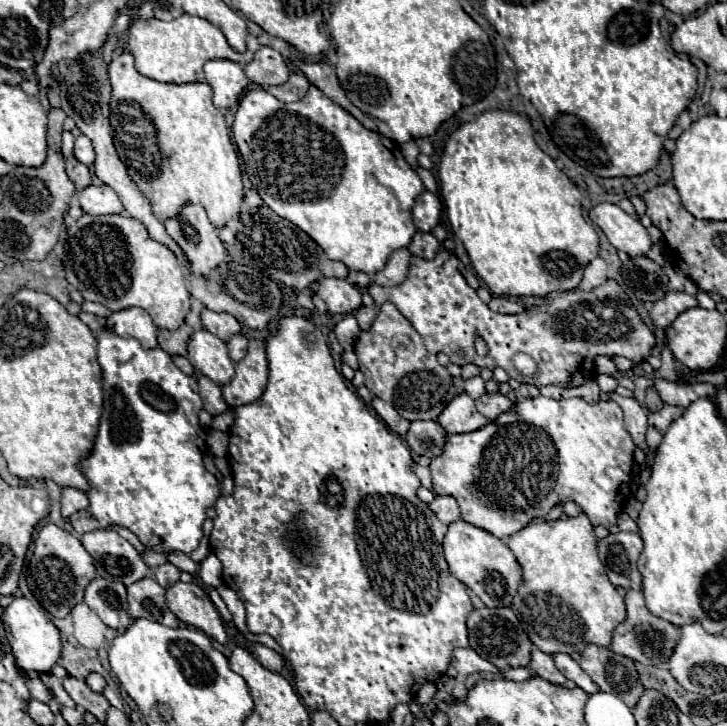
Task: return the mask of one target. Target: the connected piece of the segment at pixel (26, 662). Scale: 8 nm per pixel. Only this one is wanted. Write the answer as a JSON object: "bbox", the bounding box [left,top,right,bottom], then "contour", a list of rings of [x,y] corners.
{"bbox":[3,598,61,672],"contour":[[[15,598],[3,614],[3,624],[9,636],[9,644],[13,648],[17,666],[23,668],[25,672],[35,670],[35,672],[51,672],[51,668],[57,664],[61,658],[61,634],[57,626],[47,618],[43,610],[39,610],[33,602],[27,598]]]}

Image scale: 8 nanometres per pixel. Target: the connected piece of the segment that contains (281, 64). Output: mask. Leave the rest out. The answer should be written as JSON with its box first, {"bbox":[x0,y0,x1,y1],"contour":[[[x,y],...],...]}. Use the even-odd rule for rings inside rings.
{"bbox":[245,46,291,88],"contour":[[[261,46],[259,52],[255,52],[255,58],[251,60],[251,64],[245,66],[245,74],[251,82],[263,88],[283,84],[291,76],[283,56],[269,46]]]}

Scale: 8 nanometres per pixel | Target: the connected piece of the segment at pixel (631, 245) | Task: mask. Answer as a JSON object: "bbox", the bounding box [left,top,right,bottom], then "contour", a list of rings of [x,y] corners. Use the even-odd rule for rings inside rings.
{"bbox":[589,202,651,258],"contour":[[[609,202],[597,204],[595,208],[591,208],[589,218],[605,232],[605,236],[617,250],[627,252],[631,258],[645,256],[647,250],[651,248],[647,228],[637,218],[629,216],[615,204]]]}

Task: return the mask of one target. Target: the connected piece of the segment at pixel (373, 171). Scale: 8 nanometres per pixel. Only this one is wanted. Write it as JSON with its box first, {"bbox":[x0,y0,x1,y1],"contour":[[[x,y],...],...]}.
{"bbox":[233,86,425,274],"contour":[[[309,86],[307,94],[293,102],[293,104],[287,104],[287,102],[281,102],[277,100],[275,96],[271,96],[269,92],[265,92],[263,88],[255,88],[255,90],[249,90],[241,102],[239,102],[239,110],[235,114],[235,122],[233,122],[233,140],[243,156],[243,162],[245,162],[245,172],[251,180],[251,184],[255,186],[255,190],[259,192],[259,196],[263,198],[263,202],[275,212],[279,214],[281,218],[289,220],[291,224],[299,226],[303,232],[307,232],[323,250],[325,254],[331,258],[331,260],[341,260],[349,270],[359,270],[359,272],[365,272],[365,274],[375,274],[379,272],[385,262],[389,260],[389,256],[397,250],[397,248],[407,248],[411,244],[411,238],[415,234],[415,224],[413,224],[413,218],[411,218],[411,208],[415,204],[415,198],[425,190],[423,182],[419,180],[419,176],[415,174],[415,170],[405,162],[401,150],[397,144],[391,144],[389,140],[385,140],[383,136],[379,136],[377,132],[373,130],[367,130],[363,124],[359,124],[349,112],[345,112],[339,104],[335,104],[333,100],[329,100],[319,88],[315,86]]]}

